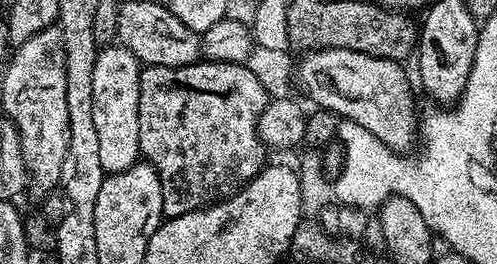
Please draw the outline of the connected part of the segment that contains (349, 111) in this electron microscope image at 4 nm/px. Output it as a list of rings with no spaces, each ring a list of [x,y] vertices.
[[[311,49],[303,52],[301,57],[302,62],[299,60],[296,65],[296,85],[306,92],[307,102],[315,101],[313,104],[317,108],[330,109],[339,119],[364,127],[395,152],[405,152],[413,142],[417,142],[420,121],[416,115],[412,85],[401,62],[364,55],[351,49]]]

